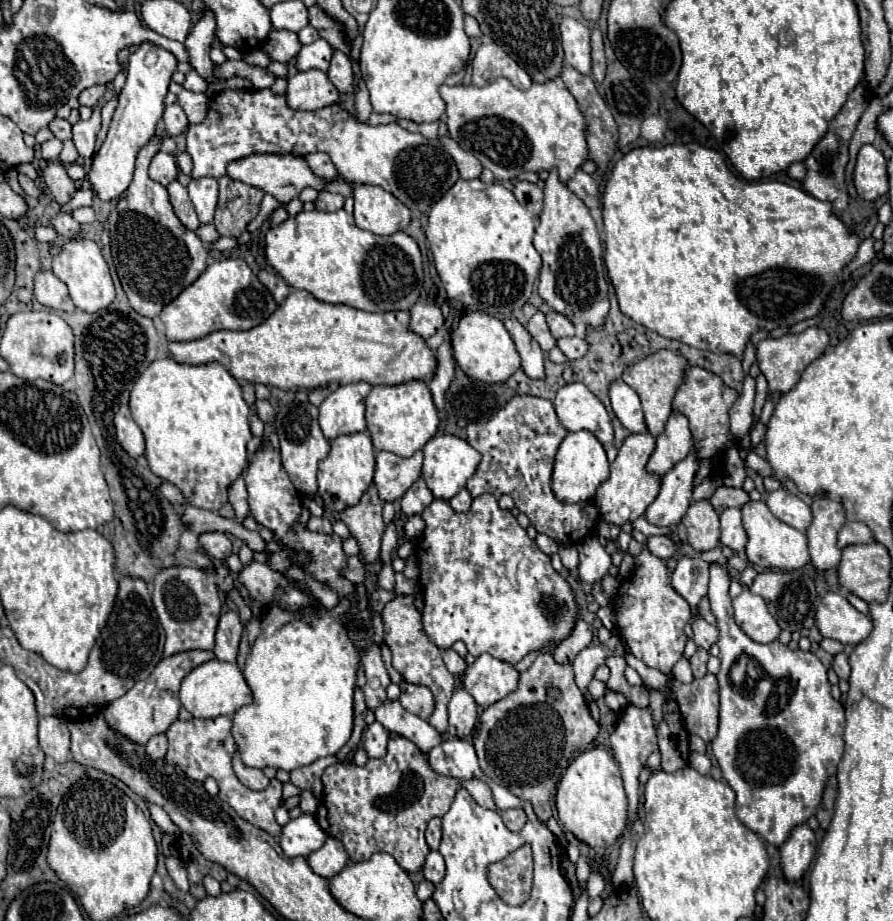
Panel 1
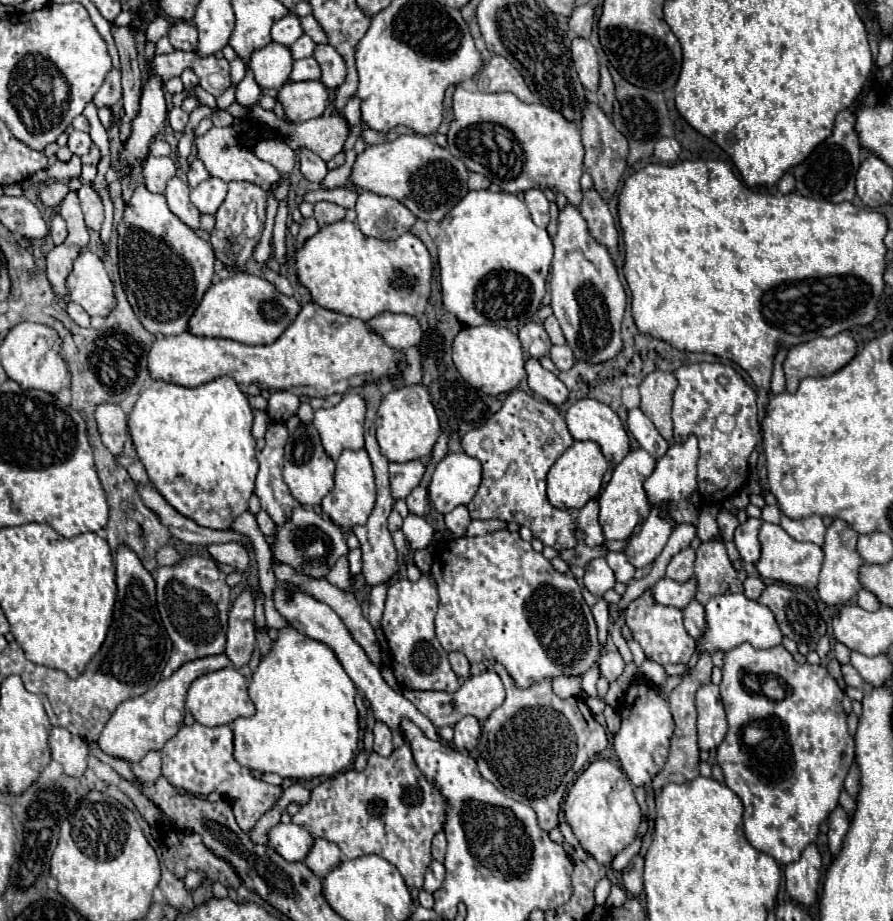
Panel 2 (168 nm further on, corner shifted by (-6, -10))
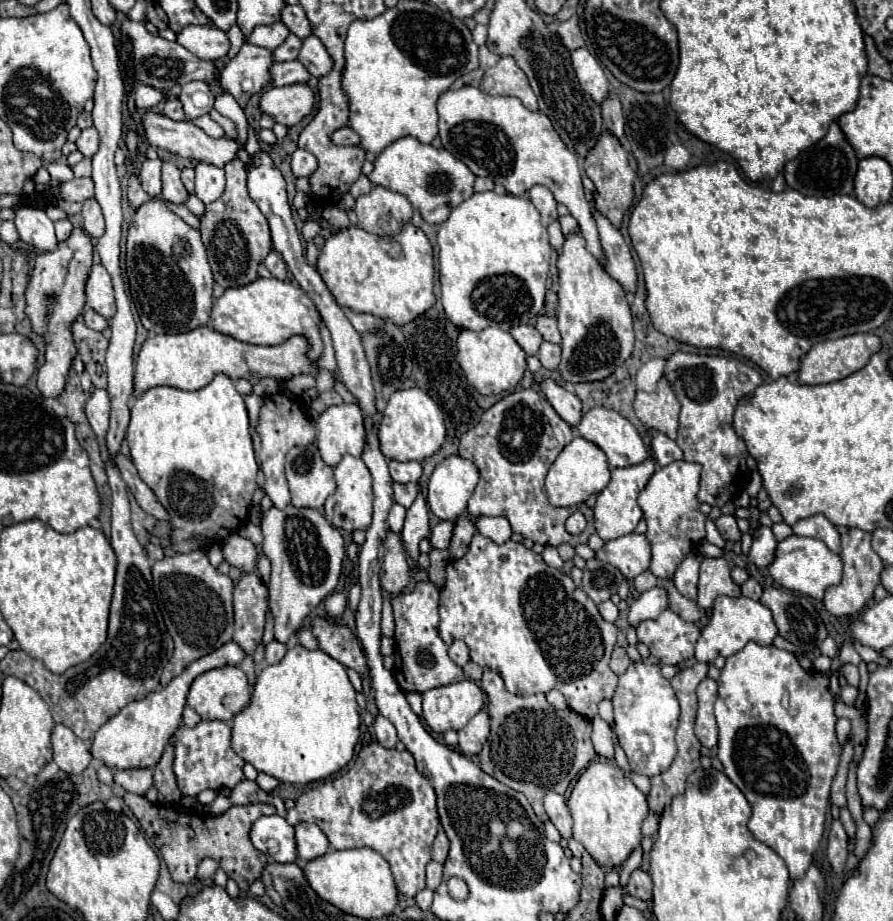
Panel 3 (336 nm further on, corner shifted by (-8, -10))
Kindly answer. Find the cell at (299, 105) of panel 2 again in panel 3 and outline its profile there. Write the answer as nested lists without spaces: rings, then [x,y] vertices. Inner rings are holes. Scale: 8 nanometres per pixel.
[[[296,83],[270,87],[260,99],[260,109],[262,113],[272,115],[274,121],[292,127],[312,113],[314,103],[314,91],[306,83]]]

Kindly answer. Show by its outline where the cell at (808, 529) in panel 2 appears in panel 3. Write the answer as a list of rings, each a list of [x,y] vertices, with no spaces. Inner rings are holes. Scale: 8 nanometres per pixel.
[[[812,515],[808,519],[802,519],[796,525],[792,525],[792,529],[794,529],[794,535],[820,539],[826,543],[830,551],[840,553],[840,533],[824,515]]]

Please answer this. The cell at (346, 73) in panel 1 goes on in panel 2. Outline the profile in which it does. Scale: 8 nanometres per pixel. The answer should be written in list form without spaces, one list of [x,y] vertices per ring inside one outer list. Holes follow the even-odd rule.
[[[316,45],[314,47],[314,59],[318,61],[318,65],[322,69],[320,81],[326,87],[334,89],[334,87],[338,87],[338,83],[342,83],[342,79],[346,79],[346,65],[342,63],[342,57],[338,55],[338,51],[334,51],[334,47]]]

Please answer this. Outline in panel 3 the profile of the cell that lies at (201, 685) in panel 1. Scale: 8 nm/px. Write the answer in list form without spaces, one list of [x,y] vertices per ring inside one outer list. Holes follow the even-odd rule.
[[[226,665],[226,667],[210,669],[194,679],[188,693],[188,707],[192,707],[206,721],[228,721],[250,703],[250,697],[252,697],[252,691],[244,671],[240,667]]]

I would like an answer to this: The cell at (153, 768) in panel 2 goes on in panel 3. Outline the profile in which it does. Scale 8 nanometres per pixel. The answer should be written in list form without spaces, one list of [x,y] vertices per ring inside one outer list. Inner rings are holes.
[[[126,769],[126,771],[118,771],[114,775],[114,781],[124,791],[144,795],[152,787],[154,775],[152,775],[152,769]]]

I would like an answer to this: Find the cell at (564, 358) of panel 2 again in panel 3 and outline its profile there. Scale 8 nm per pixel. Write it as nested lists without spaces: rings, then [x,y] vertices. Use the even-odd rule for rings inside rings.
[[[544,341],[544,343],[542,343],[542,347],[540,347],[538,357],[540,357],[540,361],[542,361],[542,365],[544,365],[546,369],[556,371],[556,369],[558,369],[558,365],[560,365],[560,357],[562,357],[560,345],[554,345],[554,343]]]

